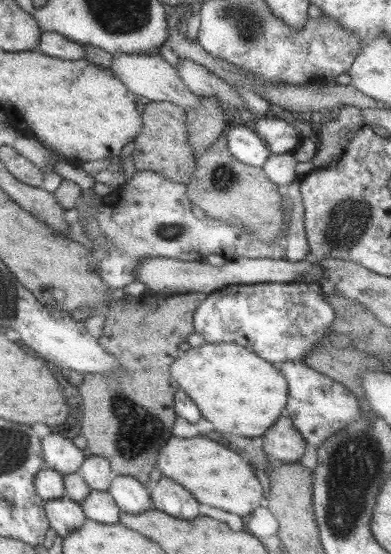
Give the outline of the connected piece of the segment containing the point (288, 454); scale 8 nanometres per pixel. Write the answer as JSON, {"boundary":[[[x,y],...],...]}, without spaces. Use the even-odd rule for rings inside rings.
{"boundary":[[[283,414],[261,436],[263,450],[274,463],[299,462],[307,443],[292,419]]]}

